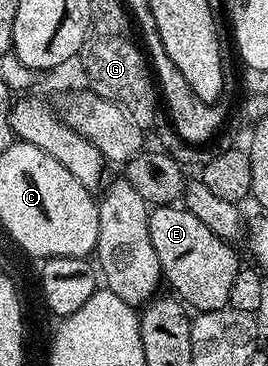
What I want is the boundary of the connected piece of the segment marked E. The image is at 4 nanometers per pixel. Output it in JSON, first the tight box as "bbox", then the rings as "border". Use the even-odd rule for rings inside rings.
{"bbox":[149,204,241,311],"border":[[[179,204],[157,206],[150,211],[149,240],[153,240],[153,249],[157,251],[157,260],[161,260],[163,282],[171,285],[176,290],[172,291],[192,311],[228,309],[229,292],[233,292],[233,280],[237,280],[237,272],[241,269],[241,262],[235,255],[235,246],[230,241],[218,238],[201,220]]]}

